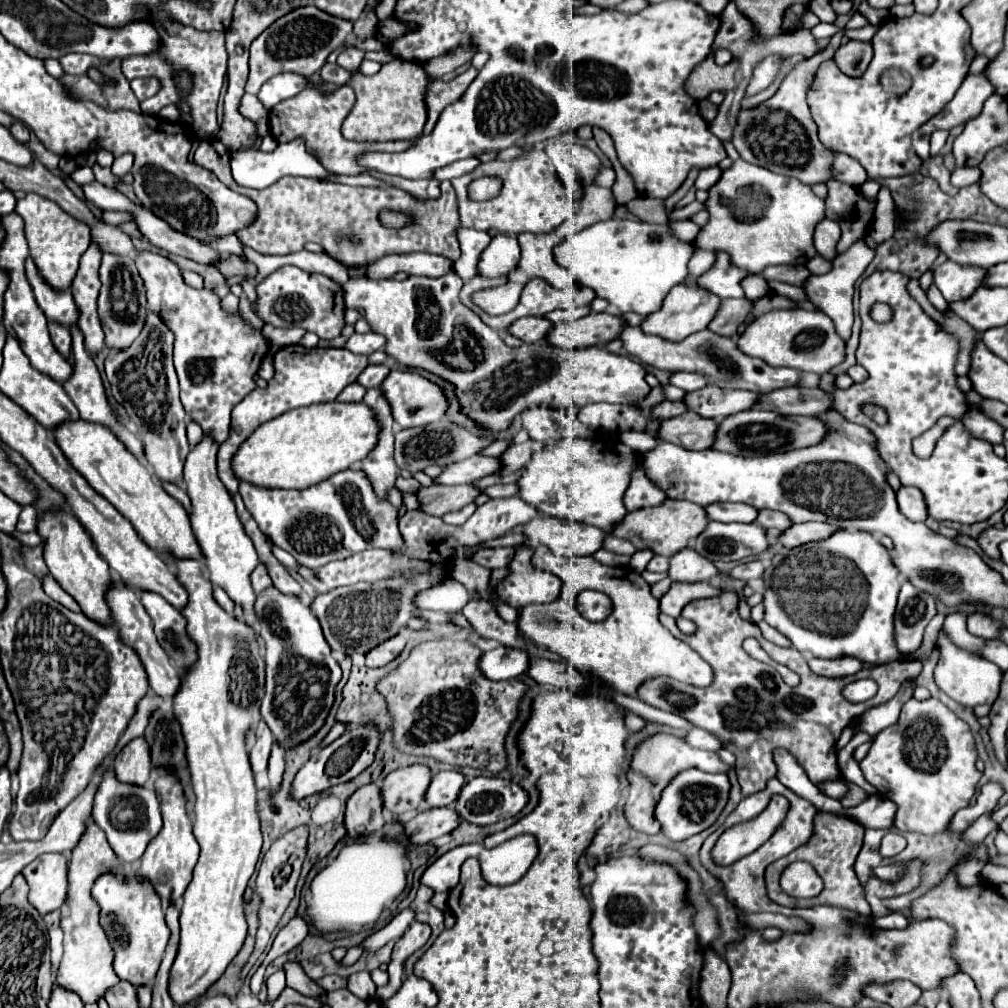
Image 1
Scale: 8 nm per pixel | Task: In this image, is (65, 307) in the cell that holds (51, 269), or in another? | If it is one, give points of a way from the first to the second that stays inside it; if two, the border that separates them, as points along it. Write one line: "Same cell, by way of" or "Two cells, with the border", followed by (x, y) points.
Two cells, with the border (29, 256), (32, 256), (42, 277), (54, 289), (65, 291), (70, 288)

